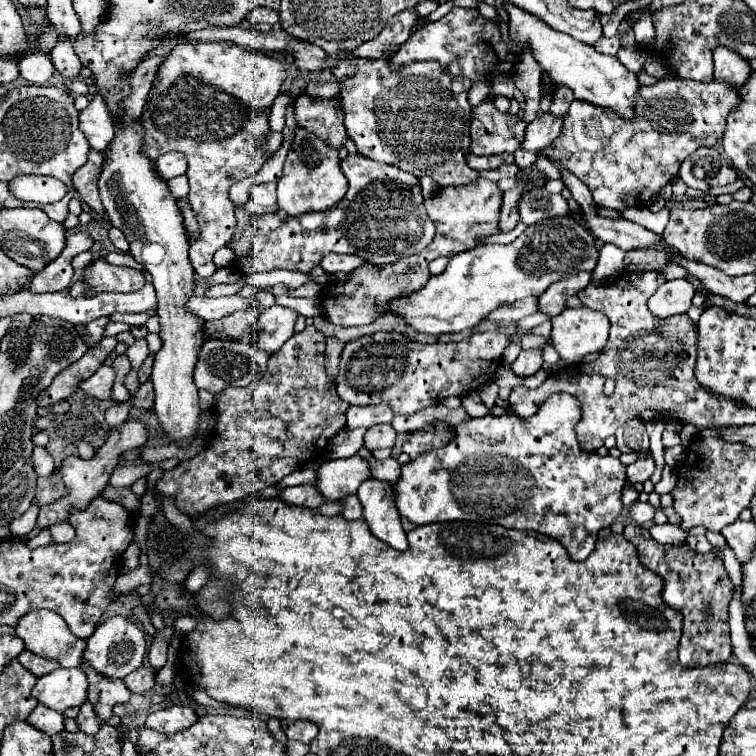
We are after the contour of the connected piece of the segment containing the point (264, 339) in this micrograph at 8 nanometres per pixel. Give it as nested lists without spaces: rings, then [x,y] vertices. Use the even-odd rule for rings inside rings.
[[[271,306],[261,312],[259,332],[255,346],[259,350],[267,350],[267,354],[275,354],[291,336],[295,326],[297,312],[285,306]]]

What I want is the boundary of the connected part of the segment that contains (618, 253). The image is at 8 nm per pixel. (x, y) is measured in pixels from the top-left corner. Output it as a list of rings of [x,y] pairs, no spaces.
[[[605,244],[601,248],[601,254],[599,254],[597,266],[593,270],[591,282],[595,282],[595,280],[597,282],[611,282],[611,280],[619,278],[625,270],[623,258],[625,258],[625,252],[621,248],[617,248],[615,244]]]

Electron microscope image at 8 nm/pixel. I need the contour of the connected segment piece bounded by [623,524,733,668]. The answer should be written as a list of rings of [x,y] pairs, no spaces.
[[[627,524],[623,534],[631,544],[637,546],[643,566],[663,576],[663,602],[683,614],[683,636],[679,644],[679,662],[683,668],[699,668],[715,662],[727,662],[733,654],[729,638],[729,604],[733,598],[733,582],[723,566],[721,558],[713,554],[699,554],[687,544],[663,546],[655,542],[647,530]]]

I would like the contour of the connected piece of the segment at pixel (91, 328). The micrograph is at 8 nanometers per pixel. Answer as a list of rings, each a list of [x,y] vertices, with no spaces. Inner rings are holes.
[[[99,318],[99,320],[93,320],[93,322],[85,324],[81,338],[83,338],[83,342],[85,342],[89,348],[93,348],[93,346],[97,346],[97,344],[101,342],[103,330],[105,330],[107,322],[109,322],[109,318]]]

